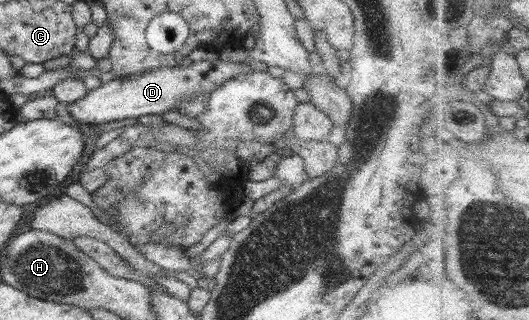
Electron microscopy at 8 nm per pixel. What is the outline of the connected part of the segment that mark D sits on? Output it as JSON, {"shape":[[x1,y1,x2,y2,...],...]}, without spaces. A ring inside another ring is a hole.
{"shape":[[218,58,212,61,184,62,172,68,160,65,146,72,118,77,102,83,97,88,86,90,78,100,66,105,66,112,75,122,89,126,110,122,110,120,136,119,144,114,162,115,165,111,171,110,174,103,182,99,189,99,194,93,207,92,210,94,224,80,236,75,251,73,252,71,243,63,246,61,230,63,230,61,221,61]]}

